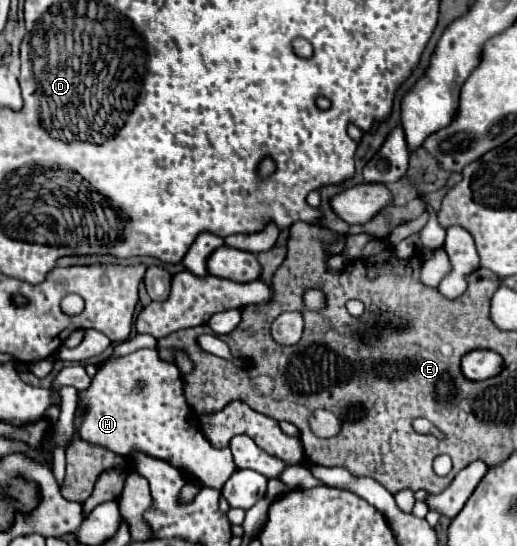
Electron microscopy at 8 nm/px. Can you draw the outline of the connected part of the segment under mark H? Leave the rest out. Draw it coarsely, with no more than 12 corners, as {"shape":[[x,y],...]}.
{"shape":[[107,359],[83,441],[143,451],[221,489],[235,469],[289,467],[247,435],[215,449],[175,365]]}

